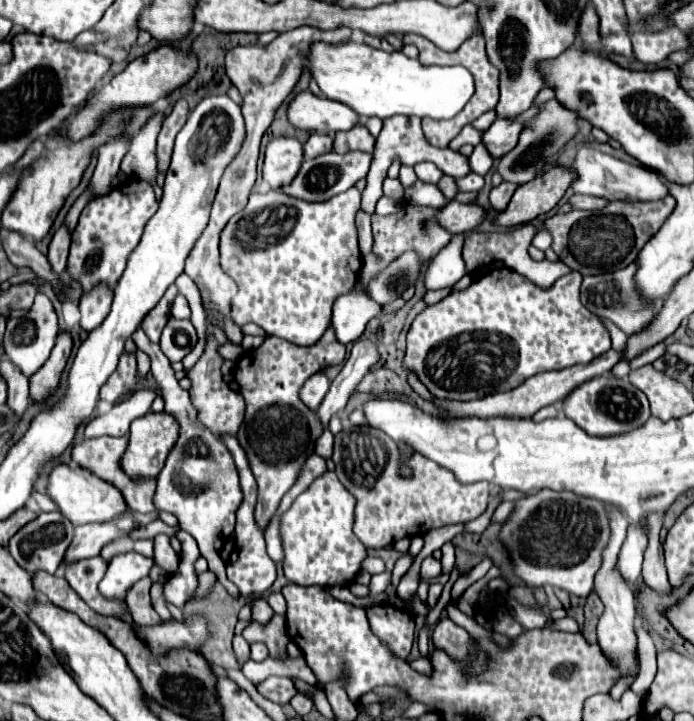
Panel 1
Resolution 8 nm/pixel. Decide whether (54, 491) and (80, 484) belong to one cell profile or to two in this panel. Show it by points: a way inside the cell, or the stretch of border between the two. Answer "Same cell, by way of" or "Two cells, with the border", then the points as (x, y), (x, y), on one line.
Same cell, by way of (67, 486)

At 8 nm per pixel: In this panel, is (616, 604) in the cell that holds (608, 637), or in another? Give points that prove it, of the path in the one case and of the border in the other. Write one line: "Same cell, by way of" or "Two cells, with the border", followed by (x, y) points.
Same cell, by way of (608, 619)

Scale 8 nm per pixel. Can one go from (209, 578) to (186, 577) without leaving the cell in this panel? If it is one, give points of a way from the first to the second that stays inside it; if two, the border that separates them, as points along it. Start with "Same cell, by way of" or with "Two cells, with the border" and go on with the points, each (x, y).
Two cells, with the border (191, 599), (191, 595), (194, 593), (194, 590), (196, 590), (197, 587), (199, 574)

